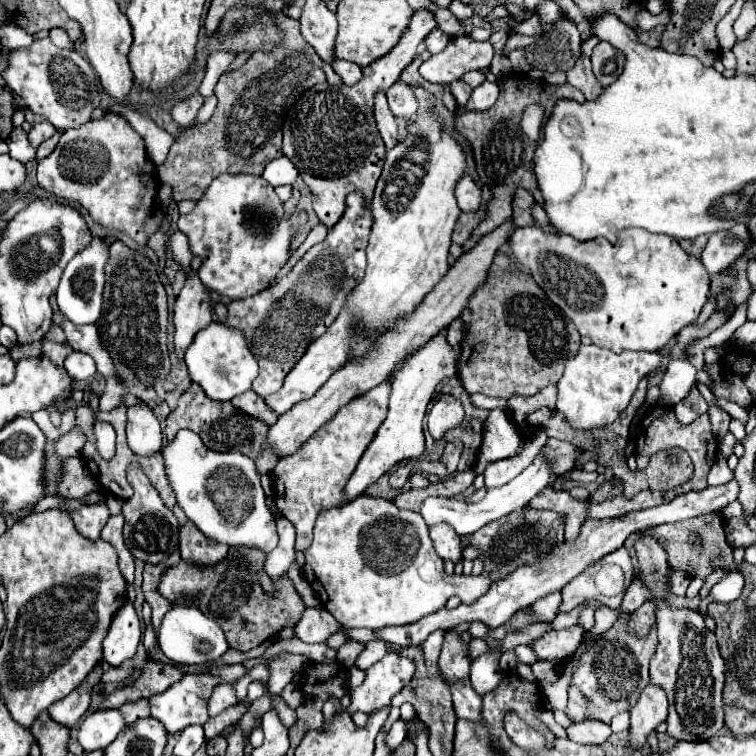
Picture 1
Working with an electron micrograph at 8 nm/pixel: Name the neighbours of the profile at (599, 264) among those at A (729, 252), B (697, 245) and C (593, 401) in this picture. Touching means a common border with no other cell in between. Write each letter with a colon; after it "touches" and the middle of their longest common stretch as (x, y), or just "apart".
A: touches (704, 267)
B: touches (687, 251)
C: touches (624, 351)

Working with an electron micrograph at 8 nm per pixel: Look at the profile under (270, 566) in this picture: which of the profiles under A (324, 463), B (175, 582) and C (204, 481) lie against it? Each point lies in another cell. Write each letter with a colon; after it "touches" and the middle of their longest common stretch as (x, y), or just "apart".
A: touches (294, 531)
B: touches (263, 562)
C: touches (277, 534)

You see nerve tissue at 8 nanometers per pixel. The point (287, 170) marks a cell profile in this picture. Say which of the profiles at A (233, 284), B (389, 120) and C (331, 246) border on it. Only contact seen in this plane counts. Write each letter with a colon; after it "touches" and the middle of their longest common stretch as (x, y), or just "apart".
A: touches (268, 181)
B: apart
C: apart

